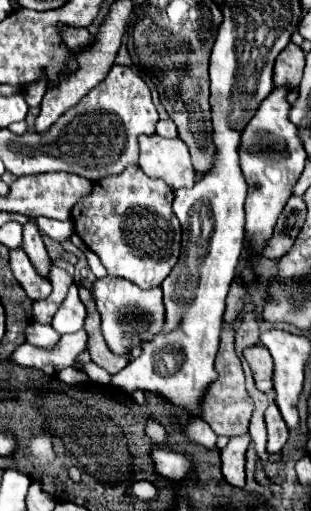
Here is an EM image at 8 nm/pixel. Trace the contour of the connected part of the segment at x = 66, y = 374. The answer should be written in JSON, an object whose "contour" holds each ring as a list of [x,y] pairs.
{"contour":[[[69,366],[69,368],[63,368],[59,374],[57,374],[61,380],[65,380],[67,384],[85,384],[89,378],[85,376],[85,372],[77,370],[75,366]]]}

